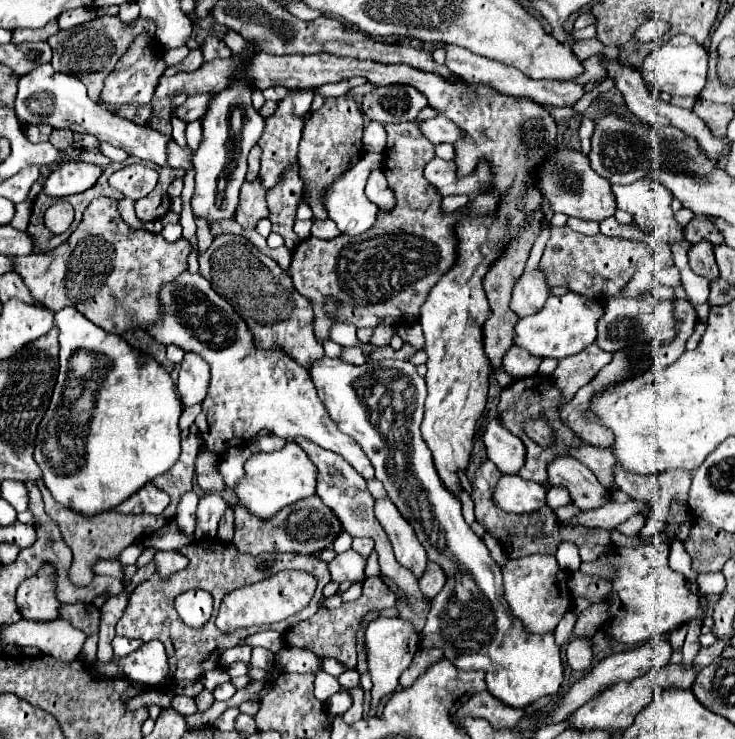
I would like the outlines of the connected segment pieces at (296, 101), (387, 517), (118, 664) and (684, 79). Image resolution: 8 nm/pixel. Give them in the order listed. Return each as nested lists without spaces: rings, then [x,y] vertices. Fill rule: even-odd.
[[[313,90],[291,92],[287,98],[283,98],[279,102],[275,114],[271,114],[269,118],[265,118],[265,130],[263,130],[263,136],[259,138],[257,144],[261,146],[261,152],[263,152],[261,154],[261,172],[259,172],[259,176],[261,176],[263,186],[267,190],[281,182],[281,174],[285,172],[287,166],[291,166],[291,164],[297,162],[297,146],[299,146],[301,132],[303,132],[303,120],[301,120],[301,116],[309,112],[313,96],[315,96]]]
[[[389,498],[375,500],[375,518],[381,522],[383,530],[387,532],[393,552],[399,564],[409,568],[417,578],[425,572],[427,556],[423,546],[419,544],[413,526],[401,516],[401,512],[393,506]]]
[[[159,640],[145,642],[139,650],[127,656],[113,656],[105,664],[95,660],[93,666],[109,678],[125,676],[127,680],[145,686],[159,686],[169,674],[165,646]]]
[[[675,34],[671,40],[667,40],[663,46],[653,48],[643,64],[641,64],[641,76],[650,90],[667,92],[671,96],[691,96],[699,98],[703,86],[706,84],[708,72],[708,53],[701,44],[697,44],[687,34]]]

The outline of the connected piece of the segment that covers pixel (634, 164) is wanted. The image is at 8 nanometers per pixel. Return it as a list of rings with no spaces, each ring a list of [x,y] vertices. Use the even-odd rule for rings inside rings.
[[[607,114],[597,120],[595,134],[591,138],[591,168],[607,178],[611,184],[629,184],[635,180],[645,178],[645,174],[651,168],[657,166],[673,166],[677,170],[695,170],[699,174],[707,174],[709,170],[719,168],[717,162],[711,162],[705,158],[705,154],[699,152],[699,146],[695,140],[687,138],[673,126],[661,126],[659,130],[649,126],[633,126],[631,122],[617,118],[613,114]]]

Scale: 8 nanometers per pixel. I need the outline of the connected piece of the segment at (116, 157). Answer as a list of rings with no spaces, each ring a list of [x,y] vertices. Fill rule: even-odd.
[[[101,144],[101,152],[103,152],[109,160],[113,160],[113,162],[123,162],[123,160],[127,158],[125,150],[119,150],[119,148],[109,146],[109,144]]]

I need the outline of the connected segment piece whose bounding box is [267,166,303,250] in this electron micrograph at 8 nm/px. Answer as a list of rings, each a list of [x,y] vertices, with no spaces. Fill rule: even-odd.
[[[293,166],[293,170],[285,174],[285,182],[267,192],[267,204],[271,212],[269,220],[273,222],[273,232],[283,236],[285,246],[289,250],[295,250],[295,246],[301,242],[299,236],[293,232],[295,210],[301,200],[303,200],[303,180],[299,178],[299,166]]]

